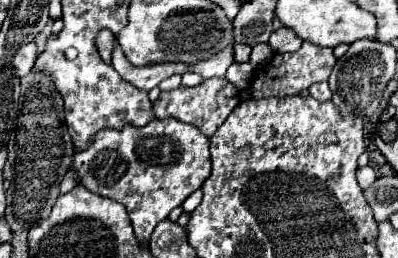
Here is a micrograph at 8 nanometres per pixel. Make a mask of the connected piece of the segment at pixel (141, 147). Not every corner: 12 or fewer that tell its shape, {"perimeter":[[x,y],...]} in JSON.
{"perimeter":[[176,118],[100,130],[72,170],[140,242],[212,174]]}

